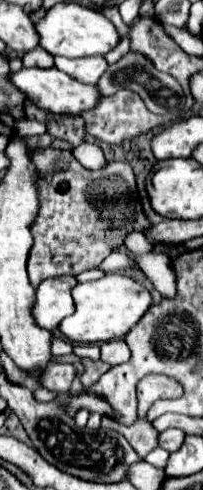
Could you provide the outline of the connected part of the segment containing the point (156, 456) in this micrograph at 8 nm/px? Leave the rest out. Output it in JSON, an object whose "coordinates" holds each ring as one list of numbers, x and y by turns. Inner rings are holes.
{"coordinates":[[157,447,155,451,151,451,151,455,145,459,147,463,151,463,151,465,155,465,155,467,165,467,167,465,167,459,169,459,169,453,165,451,165,449,161,449,161,447]]}

